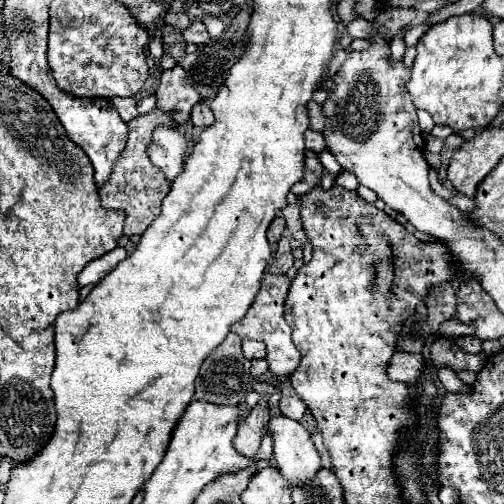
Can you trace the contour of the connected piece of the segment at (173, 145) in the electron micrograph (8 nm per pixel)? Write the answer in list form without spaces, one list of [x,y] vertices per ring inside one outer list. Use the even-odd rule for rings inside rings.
[[[160,126],[156,128],[152,136],[152,146],[148,150],[150,162],[166,176],[168,182],[172,182],[184,170],[186,148],[186,138],[180,130]]]

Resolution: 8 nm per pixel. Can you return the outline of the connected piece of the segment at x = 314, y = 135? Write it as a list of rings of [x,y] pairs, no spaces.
[[[307,130],[304,134],[304,140],[306,140],[306,148],[310,148],[314,152],[322,152],[322,150],[328,148],[328,144],[326,144],[321,132]]]

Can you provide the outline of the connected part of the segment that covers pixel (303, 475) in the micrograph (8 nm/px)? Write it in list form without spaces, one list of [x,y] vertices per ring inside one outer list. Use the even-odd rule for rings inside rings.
[[[274,416],[268,426],[274,432],[274,464],[292,486],[312,482],[320,472],[320,454],[310,432],[296,420]]]

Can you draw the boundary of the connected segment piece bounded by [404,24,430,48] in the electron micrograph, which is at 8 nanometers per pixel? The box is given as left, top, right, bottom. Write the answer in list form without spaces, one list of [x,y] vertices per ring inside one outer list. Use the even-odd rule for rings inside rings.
[[[430,24],[408,26],[408,28],[406,28],[406,32],[404,32],[404,44],[406,44],[406,48],[408,48],[408,46],[414,46],[414,44],[420,40],[420,36],[422,36],[428,28],[430,28]]]

